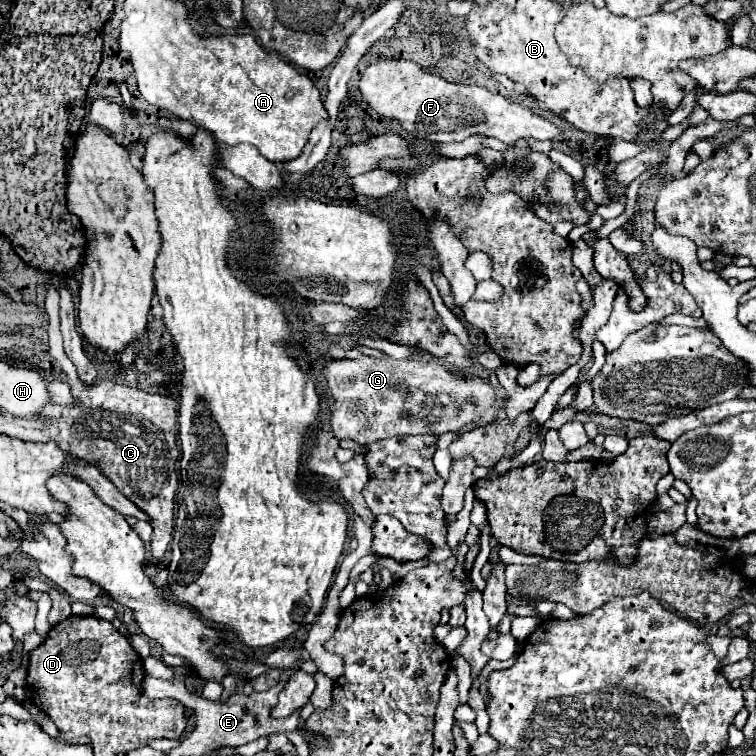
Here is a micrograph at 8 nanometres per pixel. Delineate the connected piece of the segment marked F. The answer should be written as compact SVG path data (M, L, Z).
M380 60L368 66L358 80L358 90L368 106L382 118L398 120L402 128L414 136L424 138L432 134L432 142L464 142L468 136L486 134L512 144L520 138L552 140L562 134L552 122L536 116L532 110L510 102L500 94L492 94L480 86L460 86L446 82L438 74L424 70L422 66L408 60Z

